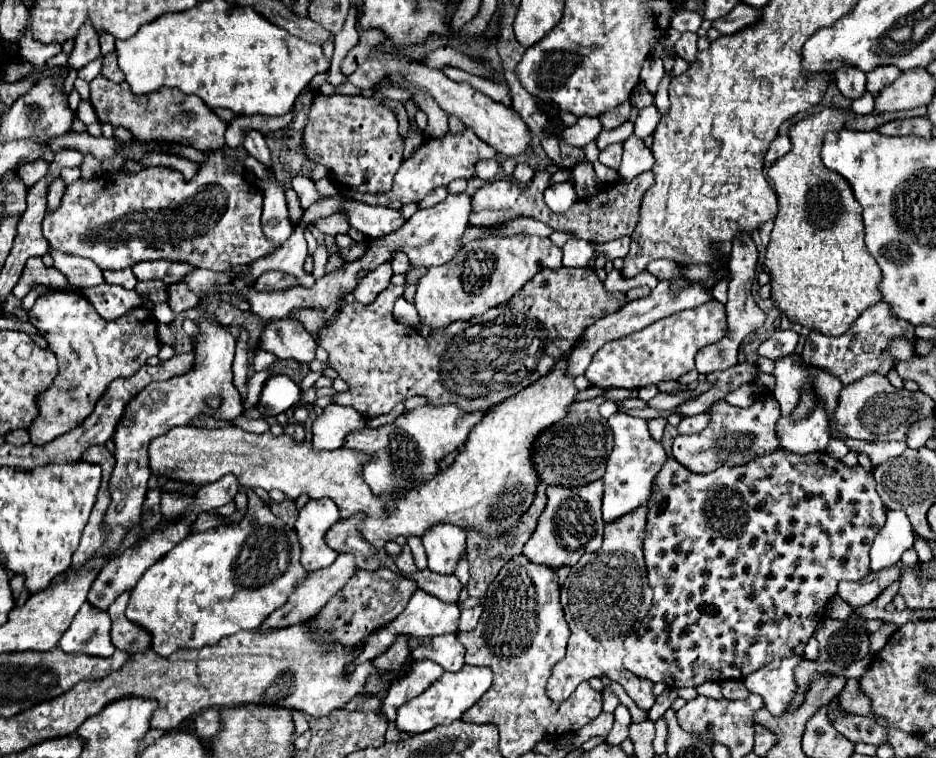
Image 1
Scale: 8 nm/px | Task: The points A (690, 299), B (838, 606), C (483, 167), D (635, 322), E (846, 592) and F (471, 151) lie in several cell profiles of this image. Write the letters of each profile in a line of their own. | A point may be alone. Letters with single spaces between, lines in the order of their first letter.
A D
B
C
E
F

